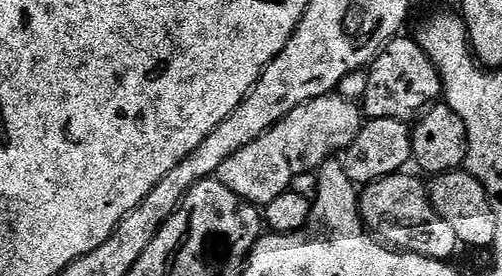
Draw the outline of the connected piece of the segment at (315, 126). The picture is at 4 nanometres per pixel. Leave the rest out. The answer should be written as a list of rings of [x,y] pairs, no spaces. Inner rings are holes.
[[[341,93],[324,95],[313,99],[303,107],[297,107],[287,118],[281,120],[266,134],[260,135],[251,145],[239,149],[217,170],[216,178],[231,189],[239,197],[243,197],[254,205],[267,205],[294,186],[300,175],[316,169],[320,163],[325,163],[336,151],[348,152],[356,144],[363,130],[363,111],[349,99],[344,99]]]

